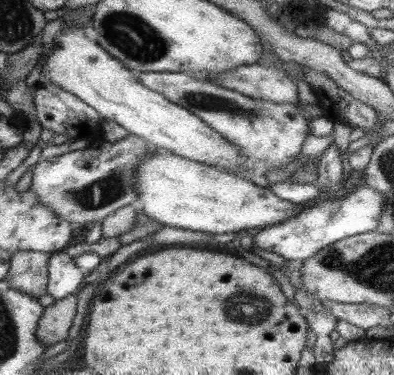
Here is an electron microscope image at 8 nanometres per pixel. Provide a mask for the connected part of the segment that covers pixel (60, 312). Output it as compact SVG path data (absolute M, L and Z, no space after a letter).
M77 293L68 295L65 299L56 300L45 308L42 318L38 321L36 336L39 343L45 347L69 339L72 321L77 315Z

